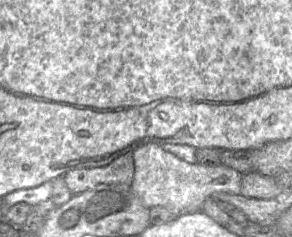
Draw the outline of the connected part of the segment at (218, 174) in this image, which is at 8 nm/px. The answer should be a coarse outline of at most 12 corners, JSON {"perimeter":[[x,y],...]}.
{"perimeter":[[156,143],[133,150],[131,189],[149,209],[201,211],[240,194],[231,167],[188,163]]}

